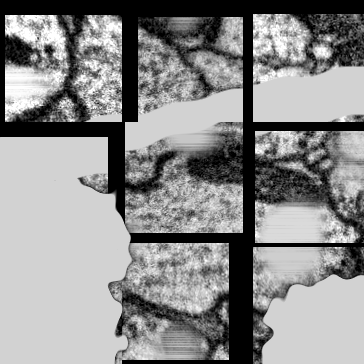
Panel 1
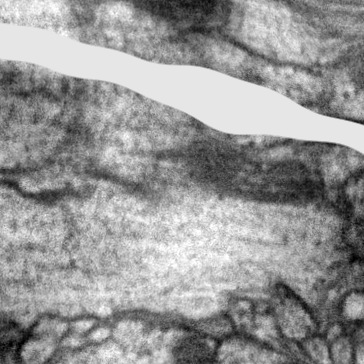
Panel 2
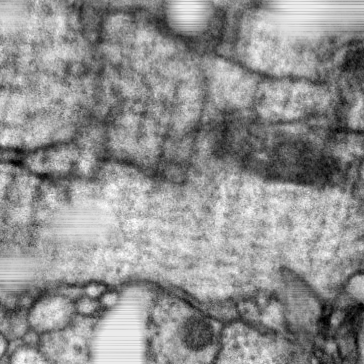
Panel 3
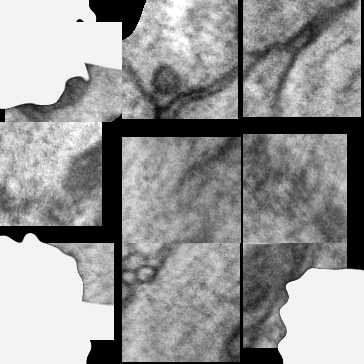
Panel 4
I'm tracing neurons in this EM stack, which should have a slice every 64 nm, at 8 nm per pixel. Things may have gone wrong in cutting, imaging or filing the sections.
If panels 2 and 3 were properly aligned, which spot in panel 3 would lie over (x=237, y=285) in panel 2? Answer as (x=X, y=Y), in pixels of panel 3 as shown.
(x=241, y=269)

